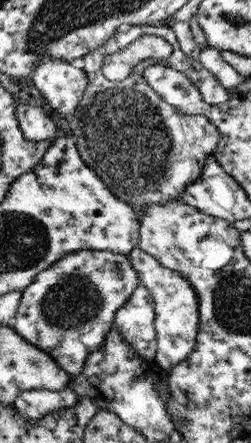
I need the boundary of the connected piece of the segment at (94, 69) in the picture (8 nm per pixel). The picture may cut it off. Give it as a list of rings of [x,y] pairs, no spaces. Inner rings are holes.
[[[161,24],[137,25],[127,28],[111,36],[105,46],[82,57],[79,63],[89,77],[89,86],[83,95],[82,103],[69,119],[71,132],[73,132],[78,151],[86,165],[101,176],[107,189],[111,189],[111,192],[115,193],[120,200],[131,204],[137,213],[141,213],[141,208],[150,206],[150,204],[165,204],[168,200],[178,200],[181,194],[185,193],[190,185],[202,175],[206,160],[213,154],[215,147],[218,146],[218,140],[221,138],[219,129],[202,114],[187,115],[167,104],[167,101],[163,100],[162,96],[146,83],[143,66],[139,67],[139,72],[135,72],[135,76],[131,76],[131,80],[127,80],[127,84],[119,84],[115,79],[109,80],[102,73],[102,64],[108,55],[122,51],[143,35],[155,35],[171,44],[173,54],[162,65],[184,72],[193,83],[198,84],[204,100],[211,103],[225,103],[230,97],[227,89],[213,74],[205,67],[201,68],[201,63],[193,62],[181,51],[177,34],[172,31],[171,27],[167,28]]]

